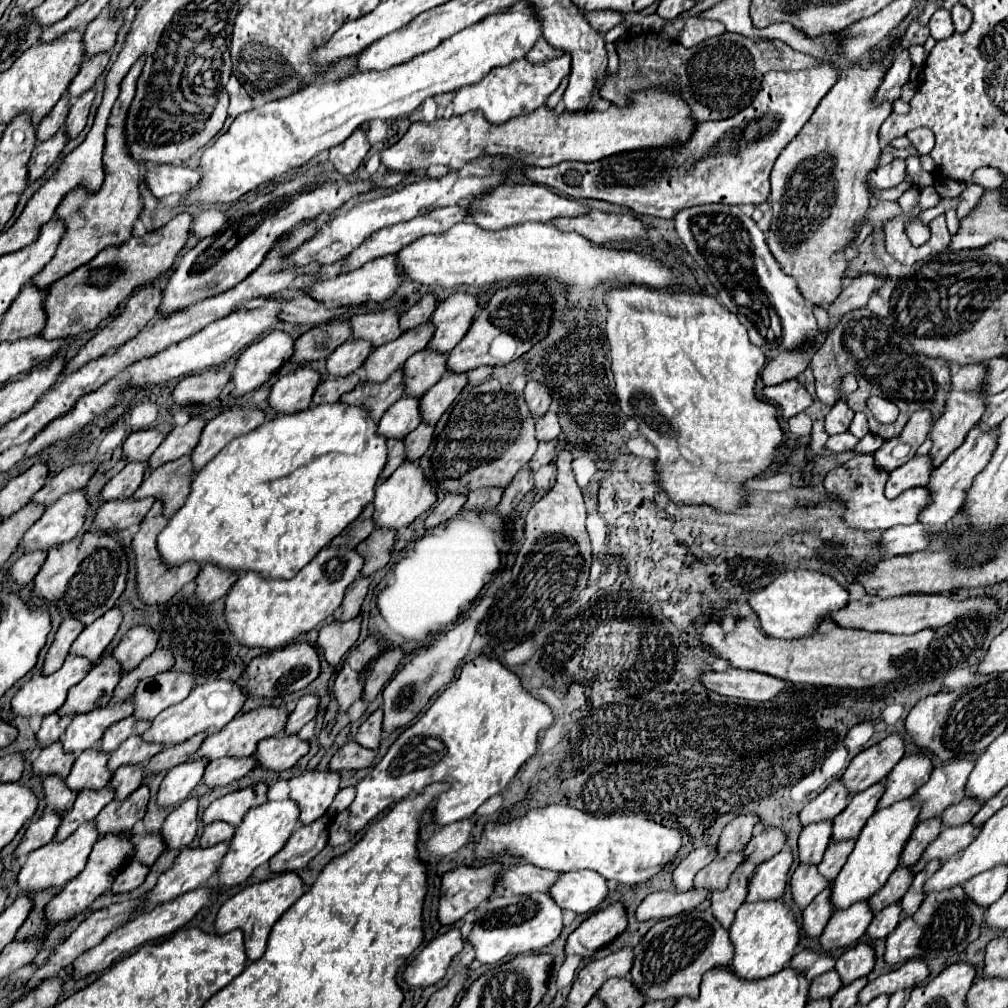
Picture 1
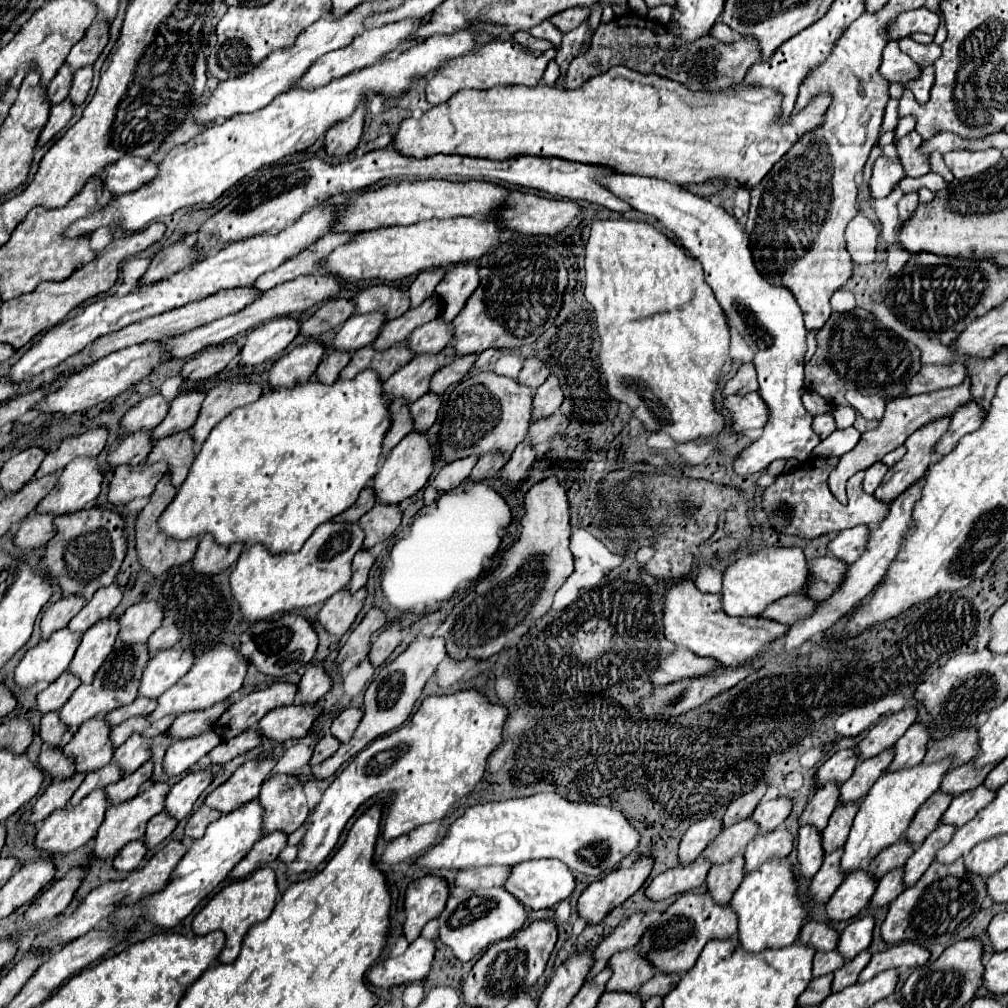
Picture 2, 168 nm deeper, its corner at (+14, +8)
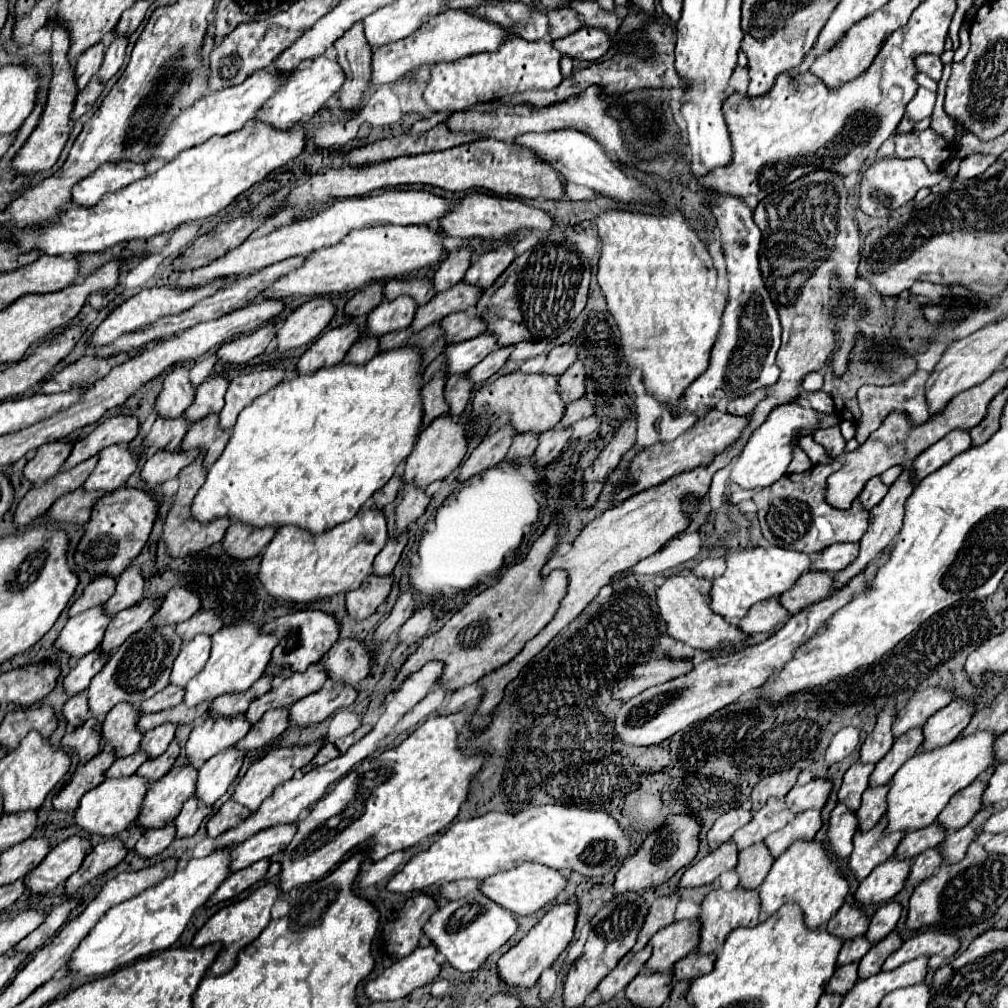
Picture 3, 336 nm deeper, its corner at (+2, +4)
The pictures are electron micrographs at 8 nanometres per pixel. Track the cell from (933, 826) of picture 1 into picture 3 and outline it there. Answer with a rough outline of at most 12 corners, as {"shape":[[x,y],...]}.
{"shape":[[986,781],[958,791],[938,815],[950,831],[968,825],[982,809]]}

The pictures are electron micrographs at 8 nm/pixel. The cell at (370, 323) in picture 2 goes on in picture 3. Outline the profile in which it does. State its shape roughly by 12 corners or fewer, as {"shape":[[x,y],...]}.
{"shape":[[408,295],[370,311],[366,333],[382,337],[408,327],[416,301]]}

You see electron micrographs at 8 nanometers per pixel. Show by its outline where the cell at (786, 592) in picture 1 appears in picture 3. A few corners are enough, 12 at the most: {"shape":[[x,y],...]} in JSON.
{"shape":[[776,545],[726,551],[710,609],[730,621],[788,591],[808,555]]}

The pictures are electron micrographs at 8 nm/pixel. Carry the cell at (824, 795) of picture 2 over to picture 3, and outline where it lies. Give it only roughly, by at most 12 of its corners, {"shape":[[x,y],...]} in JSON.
{"shape":[[854,763],[838,791],[838,801],[852,811],[860,807],[862,793],[874,763]]}

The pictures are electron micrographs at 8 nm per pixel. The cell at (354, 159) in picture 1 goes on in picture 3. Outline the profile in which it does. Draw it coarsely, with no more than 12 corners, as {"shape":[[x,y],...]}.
{"shape":[[362,21],[334,43],[346,71],[340,89],[344,109],[370,87],[372,49]]}

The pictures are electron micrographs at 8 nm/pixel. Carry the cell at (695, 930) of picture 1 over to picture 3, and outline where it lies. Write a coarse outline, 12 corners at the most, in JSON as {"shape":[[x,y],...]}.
{"shape":[[714,889],[702,903],[698,951],[760,921],[758,889]]}

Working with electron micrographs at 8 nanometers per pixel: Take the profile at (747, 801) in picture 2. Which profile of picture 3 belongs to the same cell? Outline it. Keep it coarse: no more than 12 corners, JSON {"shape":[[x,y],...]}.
{"shape":[[798,769],[764,777],[752,789],[752,811],[768,797],[786,797]]}

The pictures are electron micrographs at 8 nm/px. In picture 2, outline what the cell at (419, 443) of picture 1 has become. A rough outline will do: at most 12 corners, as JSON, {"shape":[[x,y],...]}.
{"shape":[[422,395],[410,405],[416,433],[428,431],[440,409],[440,397]]}

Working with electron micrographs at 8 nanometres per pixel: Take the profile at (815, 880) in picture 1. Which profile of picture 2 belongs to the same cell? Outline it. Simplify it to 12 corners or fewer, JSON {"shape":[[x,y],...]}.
{"shape":[[798,833],[798,865],[812,879],[822,865],[820,833]]}

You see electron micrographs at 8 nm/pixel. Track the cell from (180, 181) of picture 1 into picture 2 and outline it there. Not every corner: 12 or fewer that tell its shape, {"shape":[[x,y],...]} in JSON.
{"shape":[[122,157],[100,173],[110,193],[132,193],[156,177],[156,163]]}

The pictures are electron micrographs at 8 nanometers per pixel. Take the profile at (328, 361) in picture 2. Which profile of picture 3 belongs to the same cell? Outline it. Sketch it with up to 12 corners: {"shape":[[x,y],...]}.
{"shape":[[360,337],[346,363],[362,365],[378,353],[378,337]]}

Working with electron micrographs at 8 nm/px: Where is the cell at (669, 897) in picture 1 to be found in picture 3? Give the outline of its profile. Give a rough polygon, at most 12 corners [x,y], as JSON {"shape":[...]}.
{"shape":[[722,843],[690,865],[680,887],[712,883],[738,865],[738,847]]}

